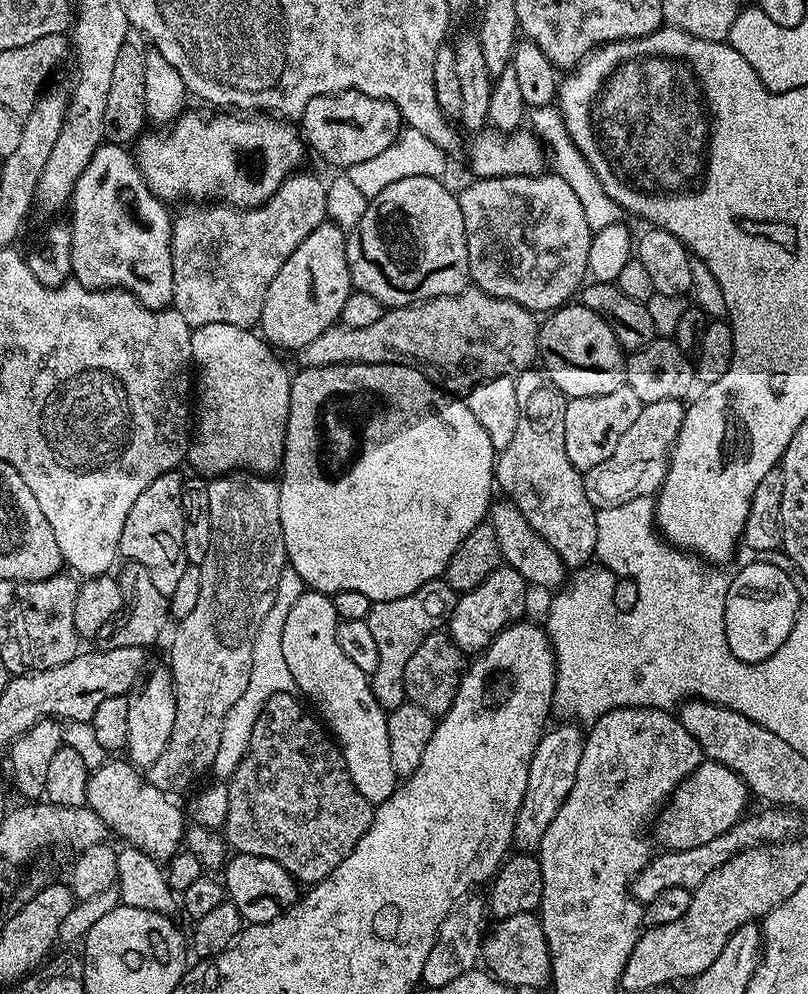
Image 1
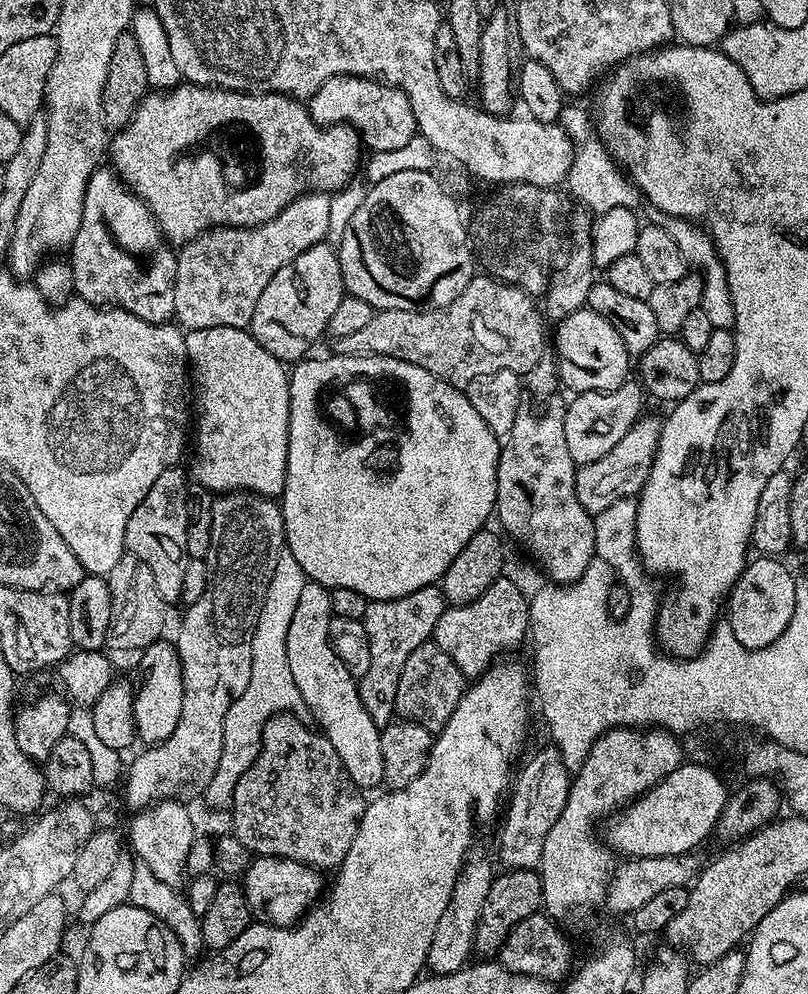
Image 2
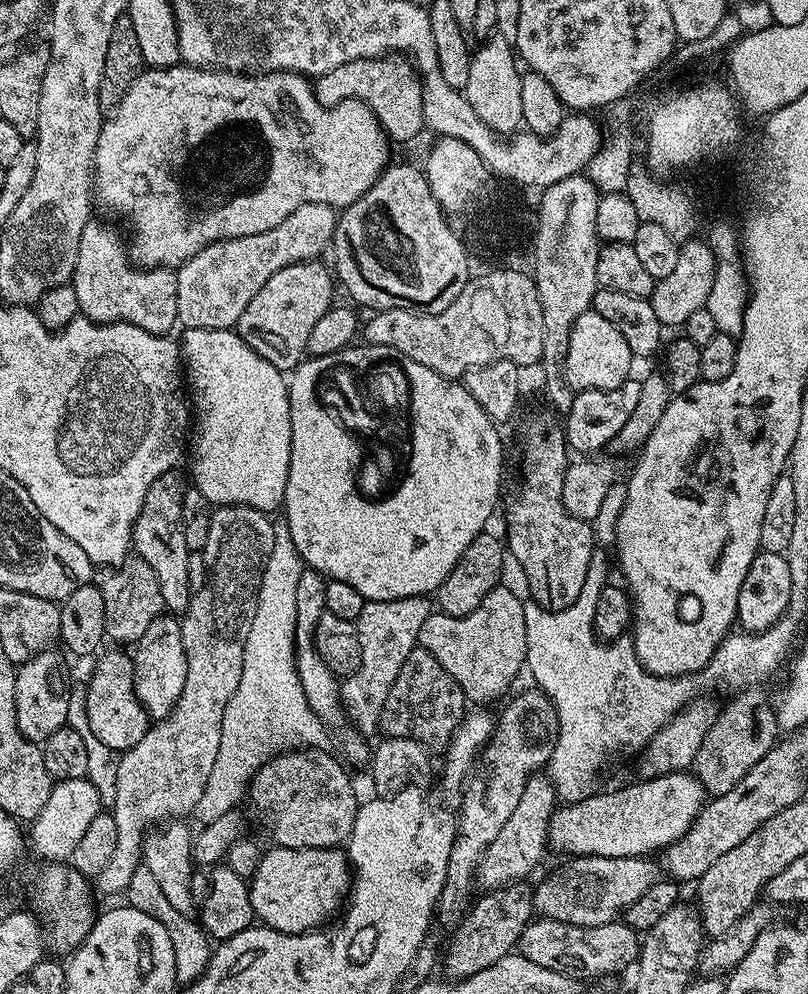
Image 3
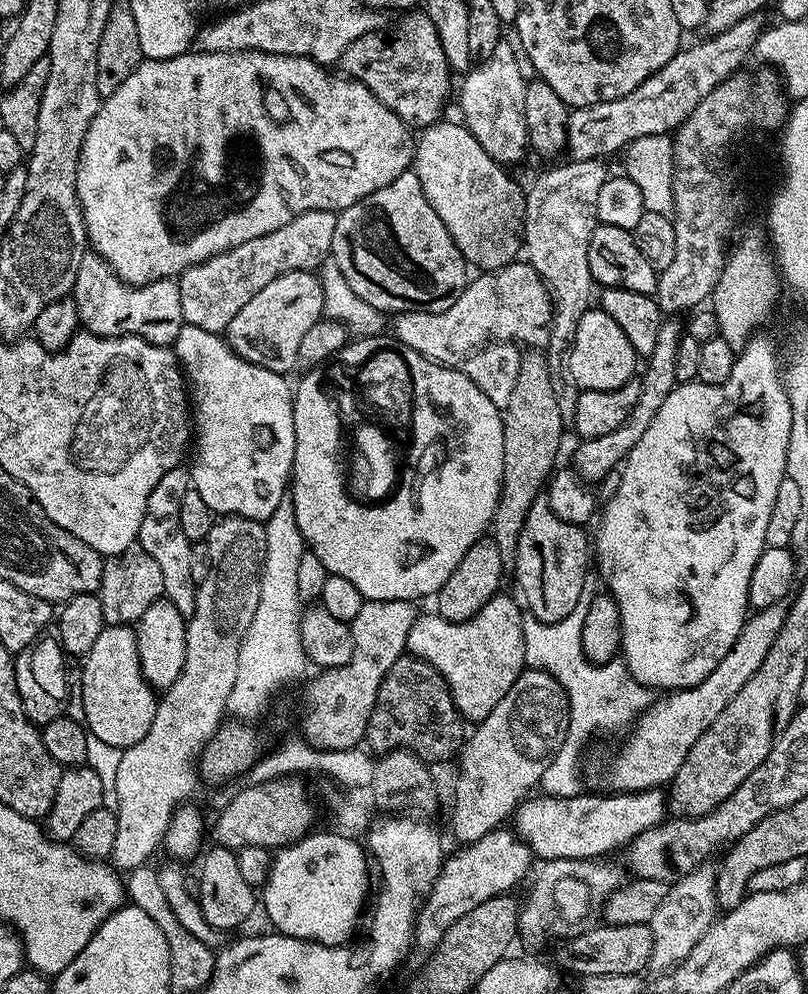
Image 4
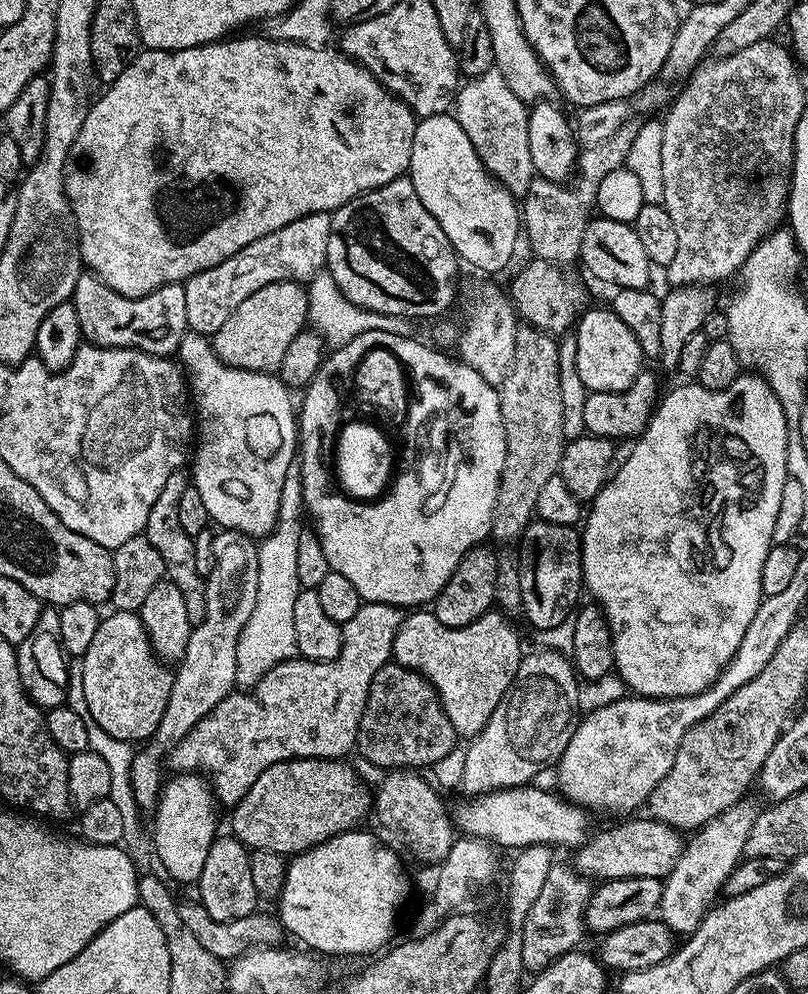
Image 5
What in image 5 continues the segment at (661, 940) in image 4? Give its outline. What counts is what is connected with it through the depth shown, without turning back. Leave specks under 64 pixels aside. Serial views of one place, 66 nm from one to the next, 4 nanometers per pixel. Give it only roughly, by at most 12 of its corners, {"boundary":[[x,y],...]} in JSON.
{"boundary":[[757,805],[693,831],[663,877],[658,916],[691,934],[744,856]]}

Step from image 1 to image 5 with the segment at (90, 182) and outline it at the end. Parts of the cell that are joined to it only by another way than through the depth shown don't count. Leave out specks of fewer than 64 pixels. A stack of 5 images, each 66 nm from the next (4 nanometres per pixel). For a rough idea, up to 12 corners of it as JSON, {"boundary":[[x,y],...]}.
{"boundary":[[81,274],[71,304],[88,342],[164,340],[190,329],[183,284],[126,298]]}

